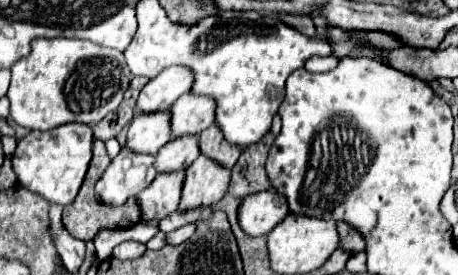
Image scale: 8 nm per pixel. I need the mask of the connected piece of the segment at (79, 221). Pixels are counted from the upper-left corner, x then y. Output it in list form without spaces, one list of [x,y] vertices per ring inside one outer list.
[[[94,140],[94,156],[92,156],[92,162],[90,162],[90,168],[86,172],[86,178],[84,178],[84,184],[76,196],[76,200],[64,208],[62,212],[62,222],[66,226],[66,230],[70,232],[72,238],[78,238],[78,240],[94,240],[94,236],[100,232],[100,230],[116,230],[116,228],[130,228],[134,224],[140,222],[140,212],[138,212],[138,202],[136,198],[130,198],[130,202],[114,208],[114,206],[106,206],[102,204],[96,194],[94,194],[94,184],[98,182],[98,178],[104,174],[104,170],[108,168],[110,164],[110,156],[106,154],[106,148],[104,148],[104,142],[102,140]]]

